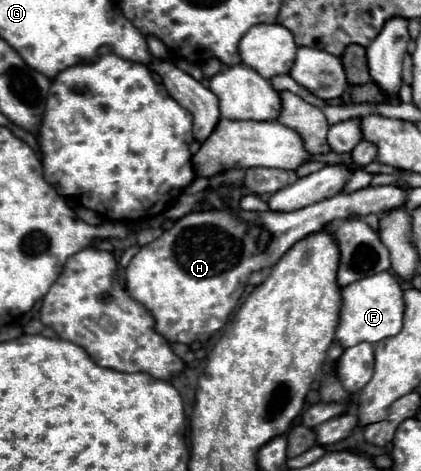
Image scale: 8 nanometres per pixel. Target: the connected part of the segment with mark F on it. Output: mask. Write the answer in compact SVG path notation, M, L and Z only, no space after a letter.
M380 272L374 276L360 278L346 288L342 288L342 308L336 328L336 342L344 348L356 346L360 342L380 342L384 338L396 336L402 330L404 318L404 298L398 280L390 272Z

